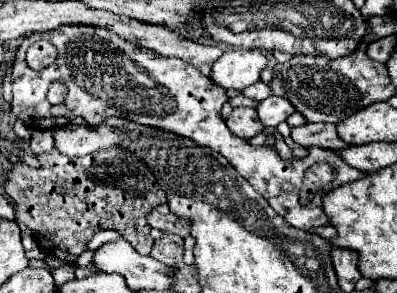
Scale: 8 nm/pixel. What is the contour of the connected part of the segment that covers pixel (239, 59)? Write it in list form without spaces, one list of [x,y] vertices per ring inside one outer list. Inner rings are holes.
[[[226,49],[222,57],[212,65],[210,81],[222,89],[242,91],[260,79],[260,71],[268,59],[256,49]]]

